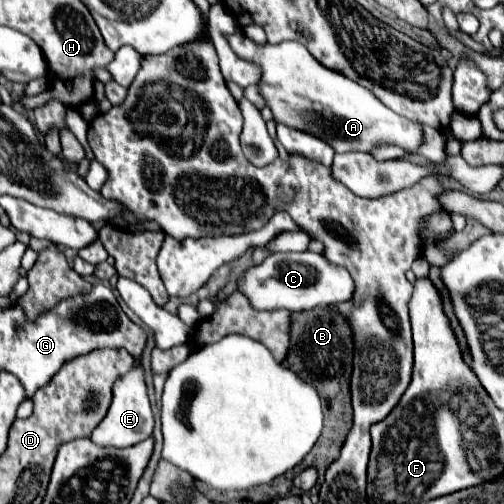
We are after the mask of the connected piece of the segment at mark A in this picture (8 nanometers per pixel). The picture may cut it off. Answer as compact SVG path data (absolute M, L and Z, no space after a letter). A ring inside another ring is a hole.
M241 31L225 35L225 39L237 57L261 69L261 81L257 87L265 105L273 111L275 123L303 129L327 141L335 153L371 153L381 145L397 145L411 155L425 141L425 133L419 123L407 121L407 117L393 113L369 89L363 89L363 85L357 81L351 81L349 77L343 77L343 73L335 73L333 69L327 69L315 61L315 57L311 57L311 53L299 41L259 45Z

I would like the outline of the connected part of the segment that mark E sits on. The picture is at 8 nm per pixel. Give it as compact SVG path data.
M135 367L133 371L129 371L127 375L123 375L115 381L111 407L109 407L105 419L93 429L91 441L95 441L95 445L103 445L103 447L125 449L125 447L137 445L139 441L151 437L151 431L153 431L153 413L151 413L147 389L145 389L143 369Z

